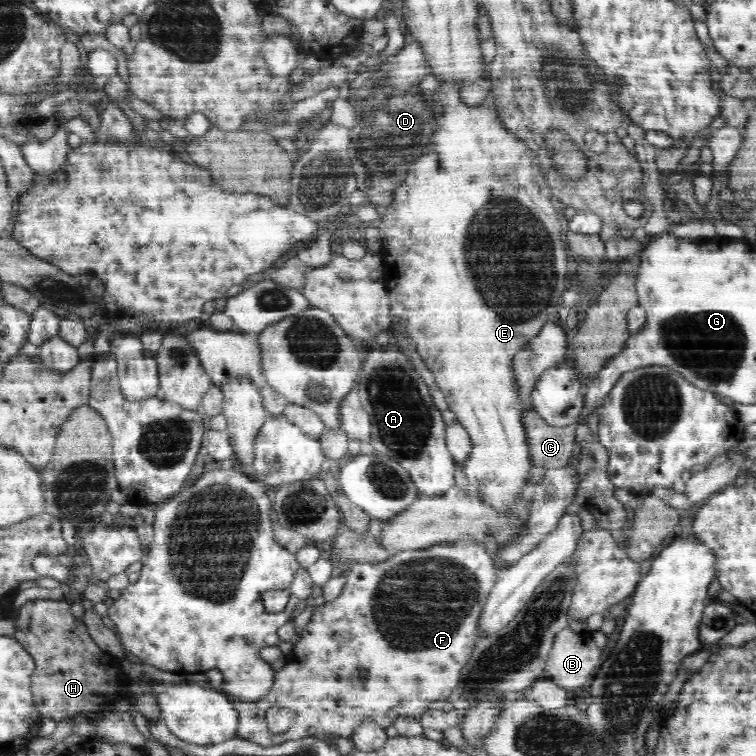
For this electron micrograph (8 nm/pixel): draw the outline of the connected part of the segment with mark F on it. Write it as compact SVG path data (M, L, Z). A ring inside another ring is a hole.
M474 540L444 542L442 545L434 545L428 548L403 550L387 558L384 562L376 562L376 564L371 564L370 562L351 564L347 581L338 598L314 608L311 619L303 628L299 641L288 656L285 656L285 665L276 672L274 684L269 694L254 702L233 699L232 704L238 714L237 735L242 737L242 739L250 740L262 746L277 745L287 740L296 740L304 737L348 738L353 733L353 730L366 720L373 720L378 726L386 729L400 717L419 719L428 711L428 706L432 702L448 699L452 694L453 688L460 681L461 670L466 662L469 661L477 642L480 641L481 630L478 630L478 622L481 619L482 608L484 608L484 604L486 604L486 600L488 600L490 592L493 590L494 582L497 582L498 578L495 562L491 556L486 554L487 550L484 550L484 548L484 544L479 544L479 542ZM272 706L288 708L297 713L290 729L284 733L273 734L265 726L265 715Z

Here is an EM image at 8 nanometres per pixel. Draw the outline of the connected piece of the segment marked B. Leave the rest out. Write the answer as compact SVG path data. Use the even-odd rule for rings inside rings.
M566 627L558 632L554 638L554 644L552 650L550 650L548 660L546 660L543 674L554 676L552 680L558 686L566 688L566 690L580 688L586 682L590 682L590 679L593 677L594 670L597 669L597 664L600 662L601 652L602 649L593 640L586 640L586 638L582 637L581 633L576 633L569 627Z

